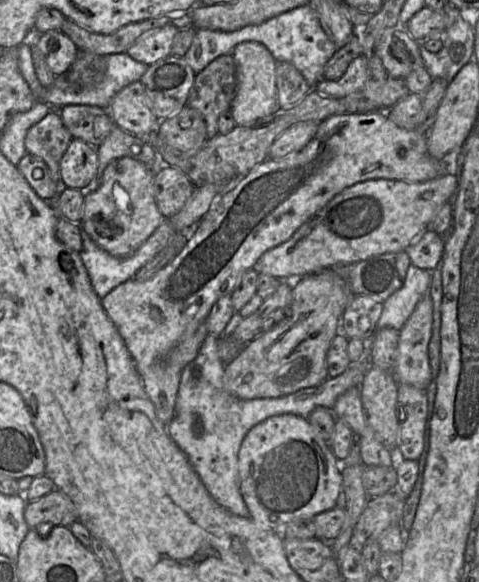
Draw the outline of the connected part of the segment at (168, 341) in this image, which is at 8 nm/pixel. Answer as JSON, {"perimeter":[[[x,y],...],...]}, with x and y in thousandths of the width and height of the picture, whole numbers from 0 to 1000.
{"perimeter":[[[772,192],[772,194],[731,194],[701,196],[670,208],[656,237],[628,258],[610,261],[589,271],[559,271],[514,302],[501,306],[493,318],[478,328],[466,328],[455,333],[443,345],[436,363],[415,381],[415,390],[407,400],[395,400],[395,412],[382,430],[338,464],[330,466],[313,481],[292,485],[282,479],[271,479],[265,485],[248,490],[223,505],[213,515],[213,527],[230,550],[238,555],[251,577],[255,579],[269,607],[284,624],[286,636],[294,646],[301,668],[322,696],[330,720],[351,730],[363,713],[367,682],[378,655],[380,631],[351,627],[344,620],[344,612],[384,581],[397,577],[418,557],[428,555],[445,524],[466,509],[482,507],[497,490],[507,471],[532,459],[547,438],[559,430],[597,416],[612,402],[664,363],[678,356],[701,335],[712,332],[727,321],[749,313],[777,308],[808,308],[833,309],[846,313],[887,313],[912,304],[944,299],[956,299],[956,280],[960,273],[960,259],[942,270],[925,273],[908,273],[900,270],[891,258],[891,234],[887,222],[868,220],[864,223],[848,223],[831,218],[820,211],[804,192]]]}

